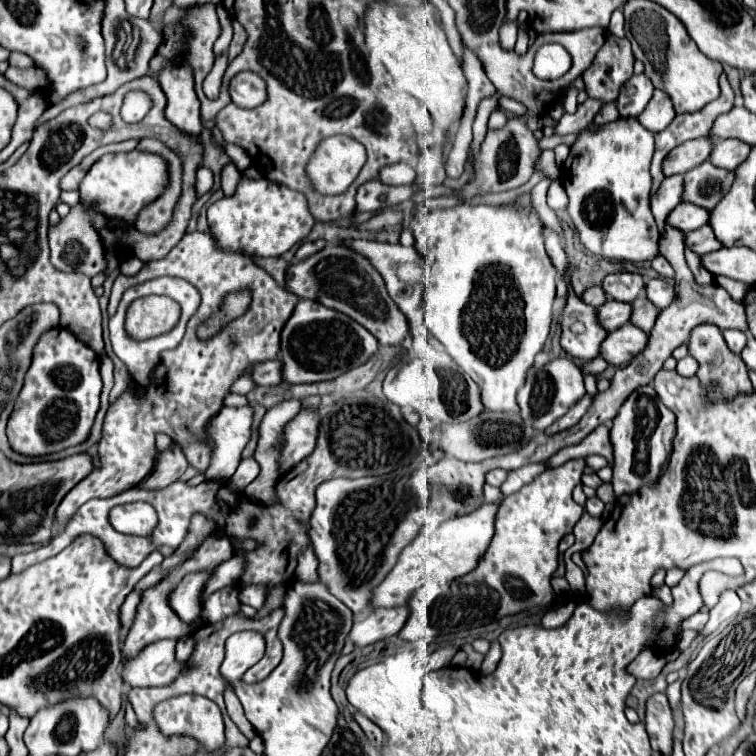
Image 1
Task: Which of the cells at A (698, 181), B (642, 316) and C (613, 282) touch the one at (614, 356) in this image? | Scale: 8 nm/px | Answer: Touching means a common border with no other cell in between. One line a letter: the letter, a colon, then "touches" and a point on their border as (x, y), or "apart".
A: apart
B: touches (638, 328)
C: apart

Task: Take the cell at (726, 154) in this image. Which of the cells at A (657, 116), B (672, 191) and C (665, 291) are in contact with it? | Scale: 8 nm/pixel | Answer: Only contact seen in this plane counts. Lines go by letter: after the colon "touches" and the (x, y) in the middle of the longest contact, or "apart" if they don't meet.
A: apart
B: apart
C: apart

